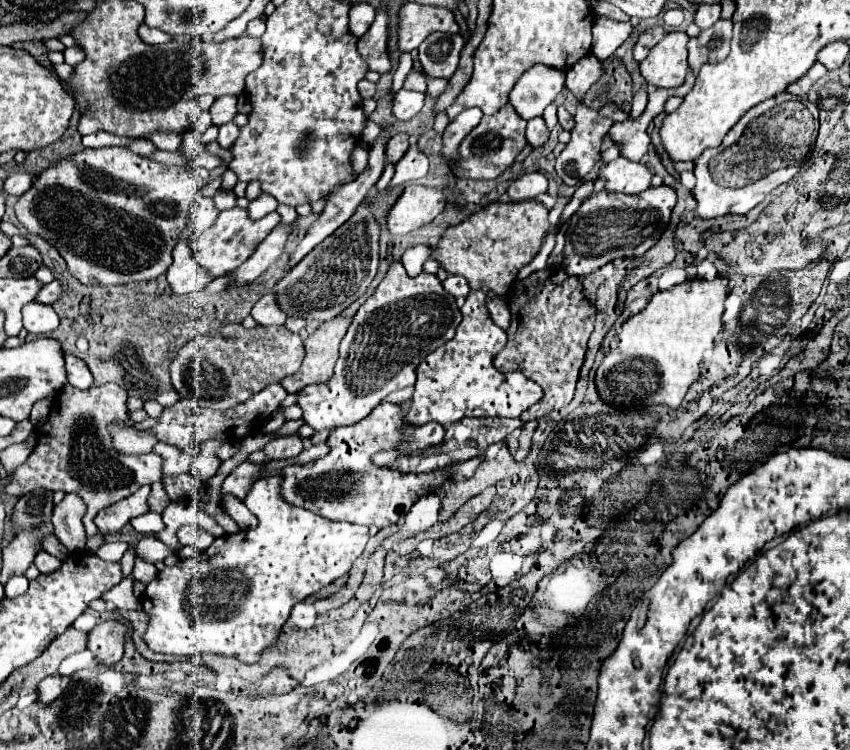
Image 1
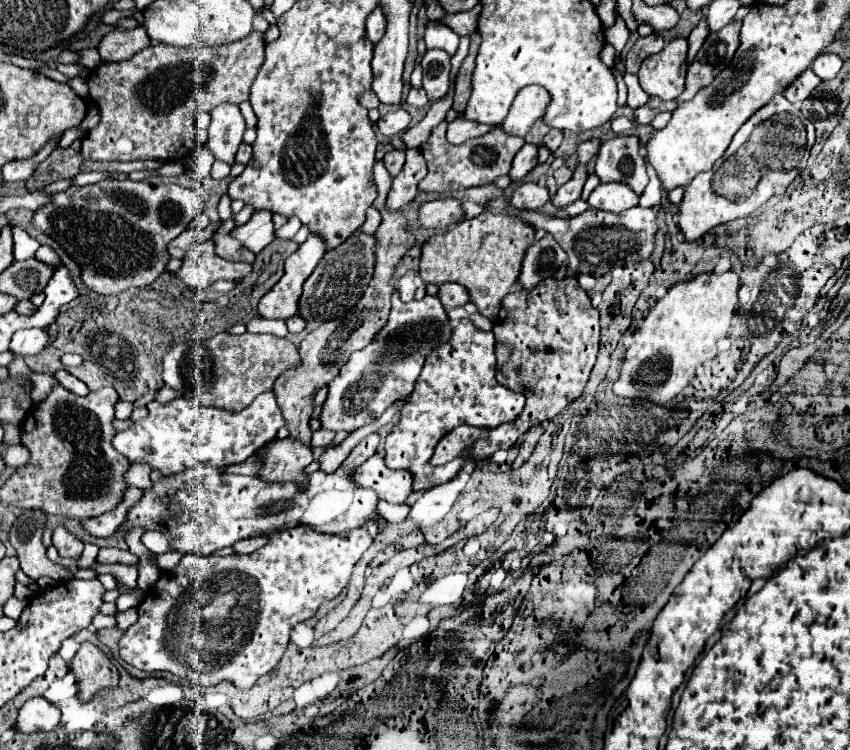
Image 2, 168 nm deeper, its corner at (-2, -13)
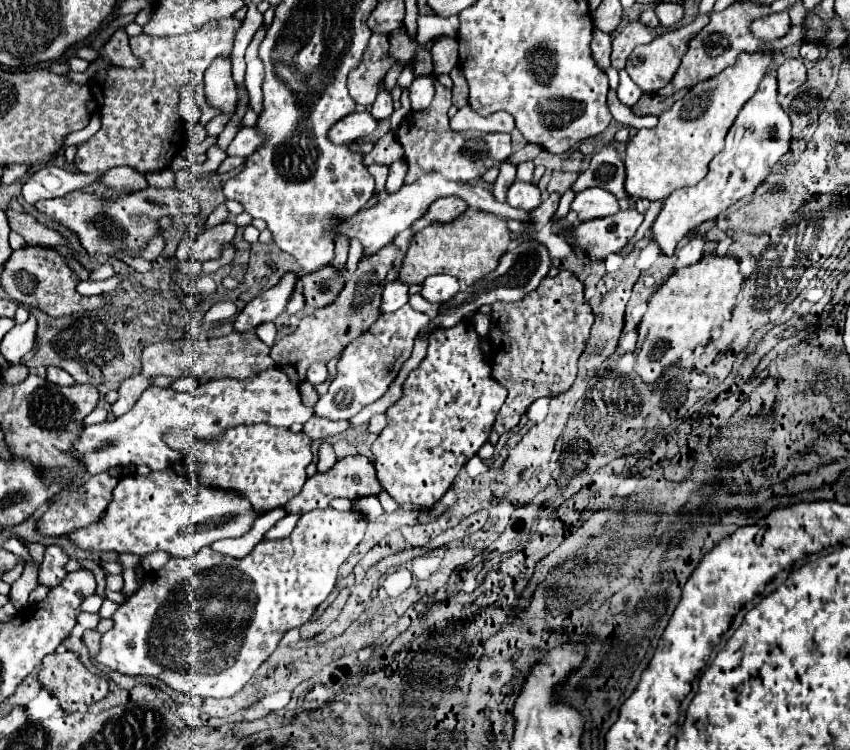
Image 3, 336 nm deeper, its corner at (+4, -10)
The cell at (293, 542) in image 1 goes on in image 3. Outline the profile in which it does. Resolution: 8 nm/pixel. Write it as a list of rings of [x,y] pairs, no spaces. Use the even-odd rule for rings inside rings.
[[[333,508],[311,510],[311,512],[307,512],[307,514],[303,514],[299,518],[299,522],[297,522],[295,530],[291,532],[291,536],[287,536],[283,540],[275,540],[275,542],[263,540],[245,558],[229,558],[229,556],[217,554],[211,548],[199,550],[193,558],[171,558],[169,564],[163,566],[161,570],[147,572],[145,584],[125,604],[119,606],[119,610],[113,616],[115,626],[101,638],[101,652],[97,656],[97,662],[109,666],[111,670],[119,670],[121,674],[129,674],[129,676],[137,676],[137,674],[155,676],[155,678],[163,680],[165,684],[169,684],[173,690],[179,690],[179,692],[185,692],[185,694],[211,696],[211,698],[231,698],[231,696],[235,696],[251,680],[253,672],[261,666],[261,662],[267,660],[267,656],[277,648],[277,644],[283,638],[283,634],[289,628],[303,626],[311,618],[311,614],[315,612],[315,608],[321,602],[327,600],[327,596],[335,588],[335,582],[337,582],[337,576],[339,576],[339,566],[347,560],[347,556],[353,552],[353,548],[363,540],[365,528],[367,528],[367,522],[357,512],[337,512]]]

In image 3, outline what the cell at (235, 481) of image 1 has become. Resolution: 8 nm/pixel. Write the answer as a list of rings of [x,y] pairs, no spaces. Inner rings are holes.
[[[175,470],[121,478],[105,512],[107,514],[103,514],[99,524],[71,532],[69,538],[83,550],[115,550],[119,554],[133,552],[139,558],[155,550],[189,558],[217,540],[247,534],[253,528],[253,522],[263,516],[263,512],[255,512],[251,502],[245,496],[239,496],[239,492],[215,490],[215,486],[197,484],[189,476],[179,476]]]

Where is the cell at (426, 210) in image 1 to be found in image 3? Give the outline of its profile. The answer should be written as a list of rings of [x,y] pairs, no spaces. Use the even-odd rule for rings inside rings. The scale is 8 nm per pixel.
[[[447,196],[447,198],[435,200],[435,202],[427,208],[423,220],[425,220],[427,224],[431,224],[431,222],[451,222],[453,218],[457,218],[457,216],[463,214],[465,210],[467,210],[467,204],[465,204],[461,198]]]

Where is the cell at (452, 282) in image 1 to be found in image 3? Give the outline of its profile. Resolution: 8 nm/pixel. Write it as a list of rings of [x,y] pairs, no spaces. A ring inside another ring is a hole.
[[[437,274],[437,276],[429,276],[423,282],[421,296],[429,302],[449,302],[459,290],[461,290],[459,280],[455,280],[449,274]]]

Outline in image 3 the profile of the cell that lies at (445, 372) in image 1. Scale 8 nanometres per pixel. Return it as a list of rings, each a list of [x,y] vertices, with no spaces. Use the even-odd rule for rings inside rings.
[[[463,320],[453,328],[435,330],[429,336],[427,356],[419,368],[409,372],[403,384],[403,398],[385,412],[387,426],[371,444],[377,478],[383,490],[387,490],[399,504],[413,504],[417,508],[435,504],[453,484],[463,464],[473,458],[477,450],[487,442],[495,416],[505,398],[507,390],[491,378],[491,366],[485,362],[479,350],[479,336],[473,322]]]

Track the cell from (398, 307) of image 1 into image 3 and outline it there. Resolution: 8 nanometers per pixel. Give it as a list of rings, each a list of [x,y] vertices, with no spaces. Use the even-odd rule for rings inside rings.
[[[405,304],[397,312],[381,314],[379,320],[369,328],[369,332],[365,332],[343,350],[337,362],[337,376],[331,382],[329,392],[319,398],[315,414],[329,420],[349,420],[351,416],[361,412],[361,408],[379,400],[399,374],[401,366],[409,360],[415,336],[423,328],[427,328],[429,322],[431,318],[427,314],[413,310],[409,304]]]

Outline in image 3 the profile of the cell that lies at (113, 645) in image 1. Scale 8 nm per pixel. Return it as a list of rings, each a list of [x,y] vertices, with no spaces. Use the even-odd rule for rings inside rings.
[[[69,650],[65,654],[49,654],[43,658],[41,670],[39,670],[39,682],[43,684],[43,688],[47,688],[53,696],[59,698],[59,704],[65,712],[77,712],[93,702],[99,702],[107,696],[107,690],[109,690],[107,678],[101,678],[89,672],[81,662],[79,654]]]

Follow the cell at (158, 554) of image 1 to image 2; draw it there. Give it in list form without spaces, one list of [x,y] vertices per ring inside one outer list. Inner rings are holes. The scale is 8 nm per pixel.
[[[95,562],[91,566],[91,569],[98,575],[100,574],[100,569],[115,569],[115,577],[117,577],[123,585],[127,585],[127,587],[131,587],[131,589],[135,589],[135,585],[137,585],[137,565],[119,565],[119,563],[99,564]]]

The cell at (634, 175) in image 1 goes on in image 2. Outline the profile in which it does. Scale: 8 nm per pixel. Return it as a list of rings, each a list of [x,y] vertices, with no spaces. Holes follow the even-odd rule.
[[[601,183],[595,187],[595,191],[589,195],[587,203],[593,209],[601,211],[611,211],[611,213],[621,213],[639,203],[639,195],[629,191],[625,183]]]

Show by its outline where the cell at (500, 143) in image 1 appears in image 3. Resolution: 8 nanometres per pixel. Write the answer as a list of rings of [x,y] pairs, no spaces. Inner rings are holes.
[[[435,82],[435,98],[423,112],[409,112],[397,132],[397,140],[401,142],[405,150],[405,160],[409,164],[409,172],[405,176],[405,182],[415,182],[419,176],[427,172],[441,172],[447,180],[453,182],[469,182],[481,178],[489,168],[497,166],[499,162],[505,162],[513,148],[511,148],[511,136],[509,134],[487,134],[487,132],[453,132],[447,128],[449,116],[449,102],[451,102],[451,90],[443,88],[439,82]]]

